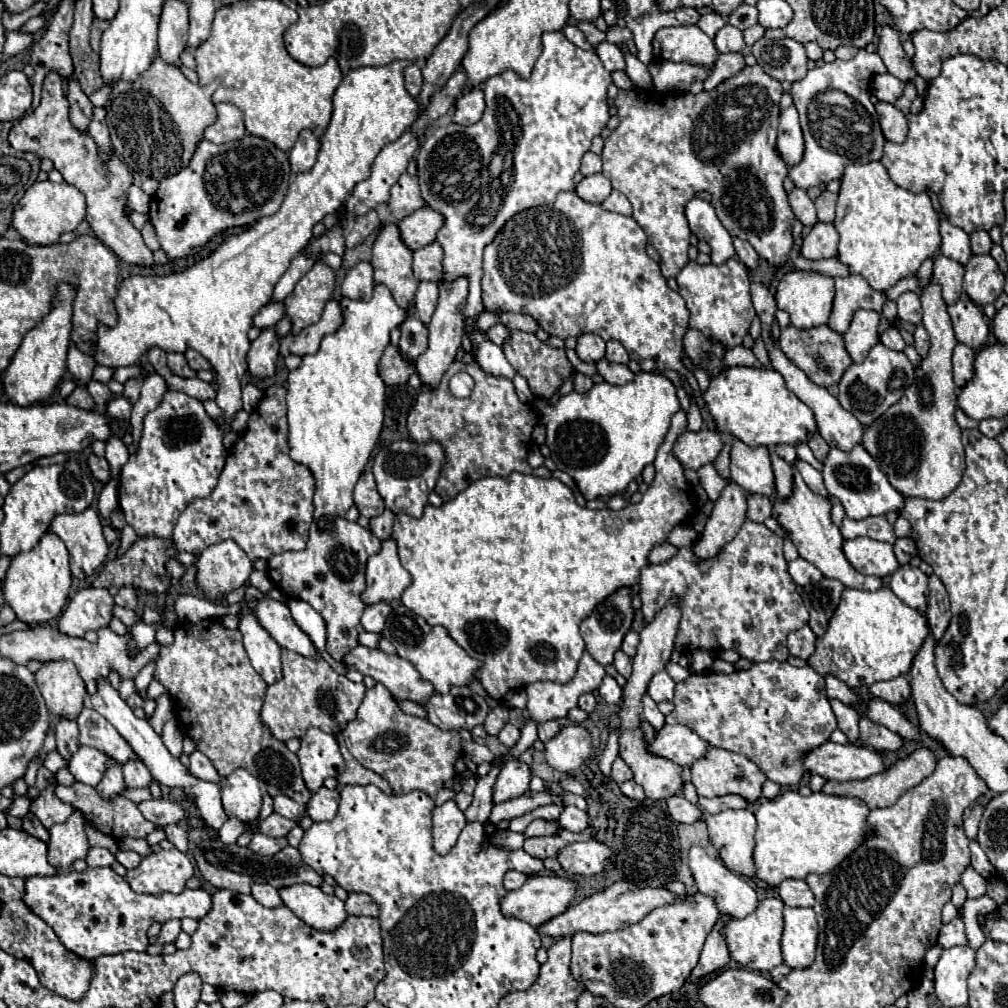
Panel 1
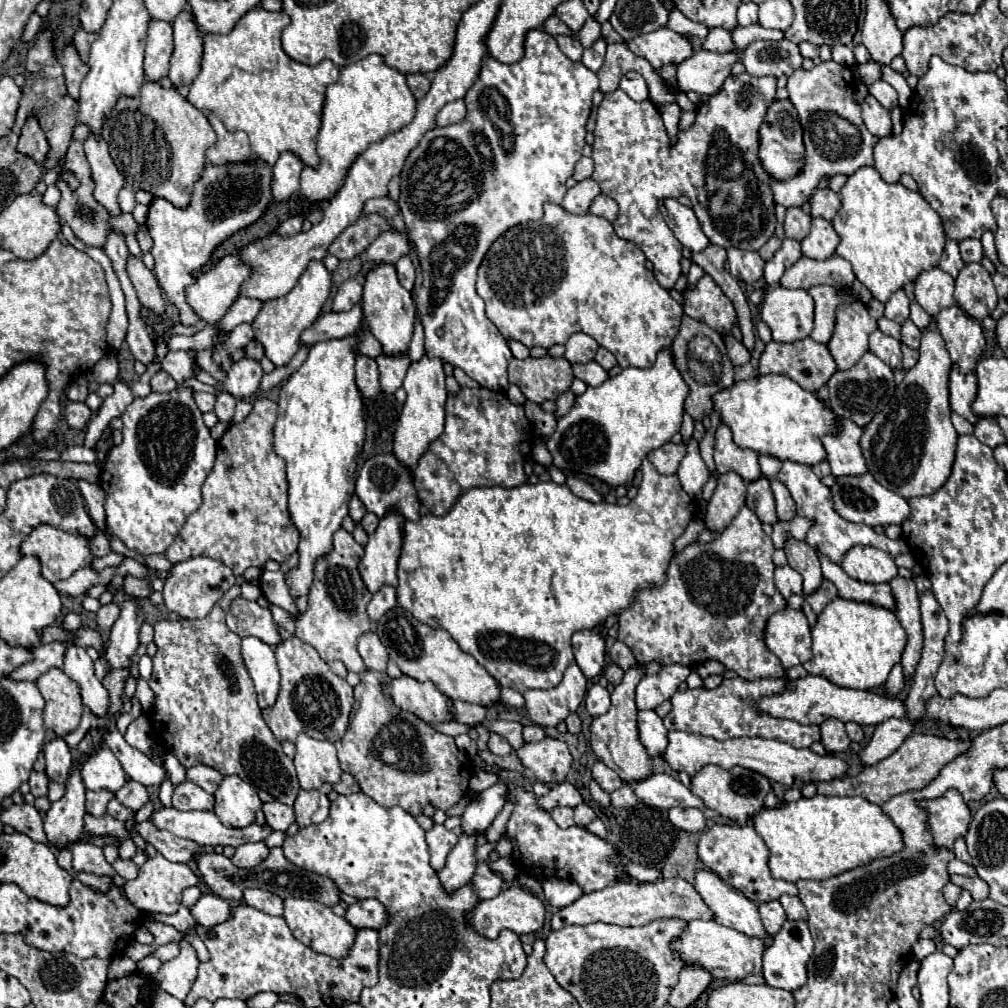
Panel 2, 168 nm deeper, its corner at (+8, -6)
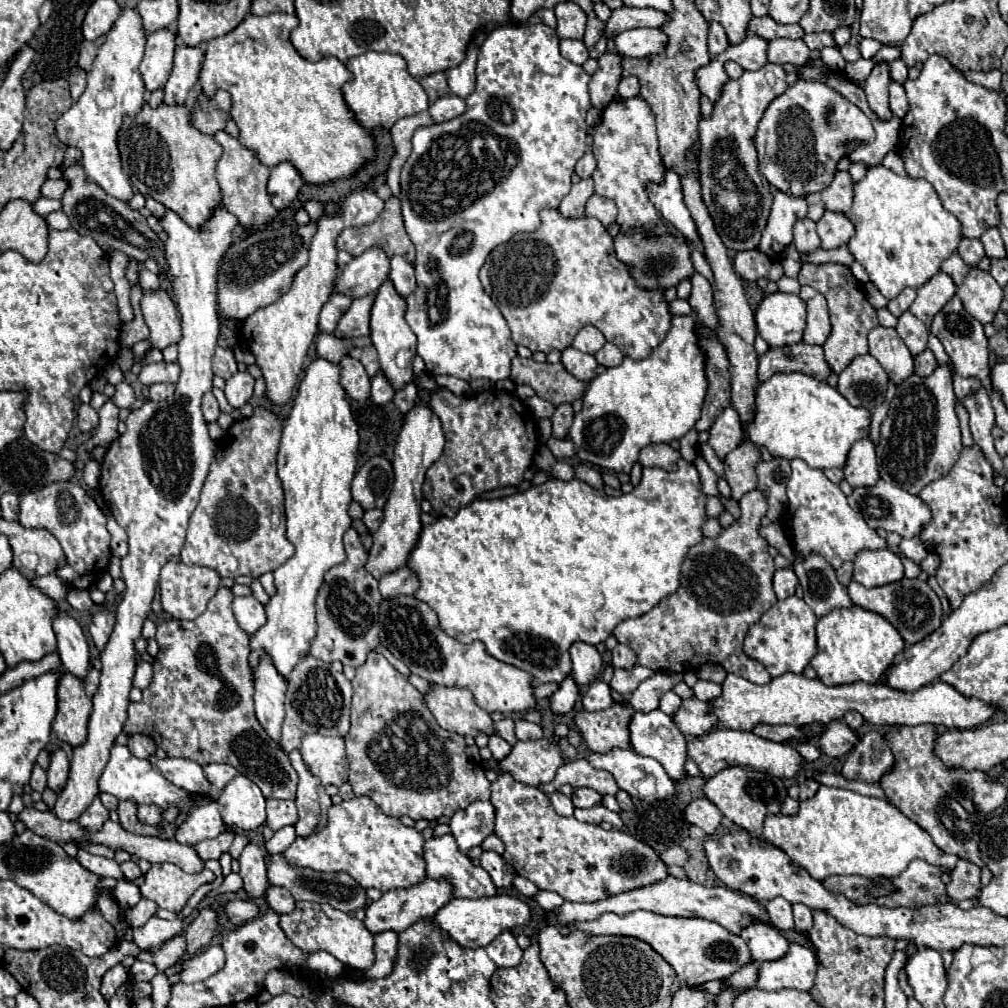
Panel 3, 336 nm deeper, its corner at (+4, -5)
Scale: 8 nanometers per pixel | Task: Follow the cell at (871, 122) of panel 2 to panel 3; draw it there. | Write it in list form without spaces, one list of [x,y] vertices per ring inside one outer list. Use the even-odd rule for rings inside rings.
[[[877,63],[871,71],[871,75],[863,83],[863,91],[867,95],[871,109],[883,119],[891,117],[891,109],[889,109],[889,101],[887,101],[889,99],[889,93],[887,93],[889,83],[891,83],[891,77],[889,77],[887,63]]]

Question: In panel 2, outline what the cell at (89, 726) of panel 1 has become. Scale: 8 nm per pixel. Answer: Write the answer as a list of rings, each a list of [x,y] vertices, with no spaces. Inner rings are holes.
[[[117,730],[101,732],[99,740],[95,742],[95,748],[109,748],[117,756],[117,760],[121,762],[125,774],[131,780],[141,782],[143,786],[155,786],[155,784],[159,786],[163,782],[163,778],[165,778],[163,766],[155,764],[143,752],[129,746],[127,740],[123,738],[123,734],[117,732]]]

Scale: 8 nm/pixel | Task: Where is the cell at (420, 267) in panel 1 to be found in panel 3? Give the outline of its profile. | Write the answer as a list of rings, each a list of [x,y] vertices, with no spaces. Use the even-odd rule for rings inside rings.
[[[391,257],[391,271],[389,281],[393,283],[395,291],[405,299],[415,291],[415,271],[413,265],[407,263],[403,257]]]

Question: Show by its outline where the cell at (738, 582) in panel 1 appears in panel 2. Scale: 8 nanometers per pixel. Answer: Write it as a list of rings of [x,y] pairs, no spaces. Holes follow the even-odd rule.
[[[743,506],[731,526],[727,526],[713,542],[693,542],[683,548],[683,552],[673,556],[667,568],[667,580],[661,586],[641,588],[635,592],[631,606],[619,614],[619,640],[633,650],[641,664],[657,660],[663,666],[697,666],[703,660],[713,658],[745,680],[785,676],[785,668],[779,664],[779,658],[767,648],[767,644],[763,644],[763,628],[767,628],[767,620],[775,612],[787,608],[787,600],[773,582],[773,550],[775,546],[761,530],[759,518],[753,514],[753,510]]]

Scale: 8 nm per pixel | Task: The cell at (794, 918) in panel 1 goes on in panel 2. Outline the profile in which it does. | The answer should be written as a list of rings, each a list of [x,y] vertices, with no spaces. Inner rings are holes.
[[[785,920],[781,930],[773,936],[773,944],[763,954],[763,976],[765,982],[773,988],[797,990],[807,980],[807,962],[813,954],[813,938],[809,934],[809,926],[805,920]]]

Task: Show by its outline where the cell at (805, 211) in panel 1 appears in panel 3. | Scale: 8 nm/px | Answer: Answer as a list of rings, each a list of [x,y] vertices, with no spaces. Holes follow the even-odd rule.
[[[801,219],[793,229],[793,243],[799,253],[813,253],[821,247],[819,235],[815,231],[815,223],[811,219]]]

